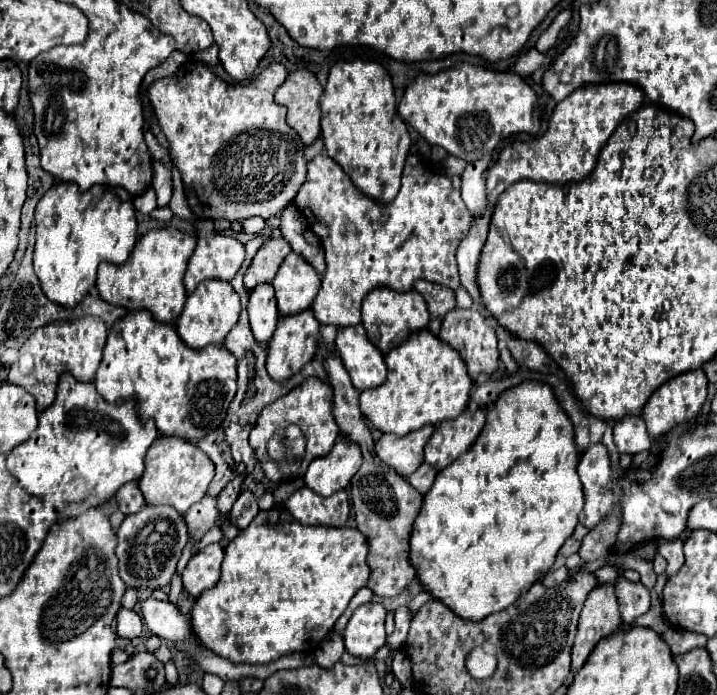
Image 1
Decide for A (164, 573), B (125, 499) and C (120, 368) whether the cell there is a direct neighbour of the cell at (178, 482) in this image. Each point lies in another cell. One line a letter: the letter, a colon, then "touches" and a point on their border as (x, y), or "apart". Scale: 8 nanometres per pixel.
A: touches (166, 505)
B: touches (141, 492)
C: touches (177, 436)

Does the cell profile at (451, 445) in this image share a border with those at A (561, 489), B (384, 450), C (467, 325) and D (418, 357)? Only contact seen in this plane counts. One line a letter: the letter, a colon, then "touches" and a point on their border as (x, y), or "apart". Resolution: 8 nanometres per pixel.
A: touches (470, 446)
B: touches (426, 443)
C: apart
D: touches (452, 418)

